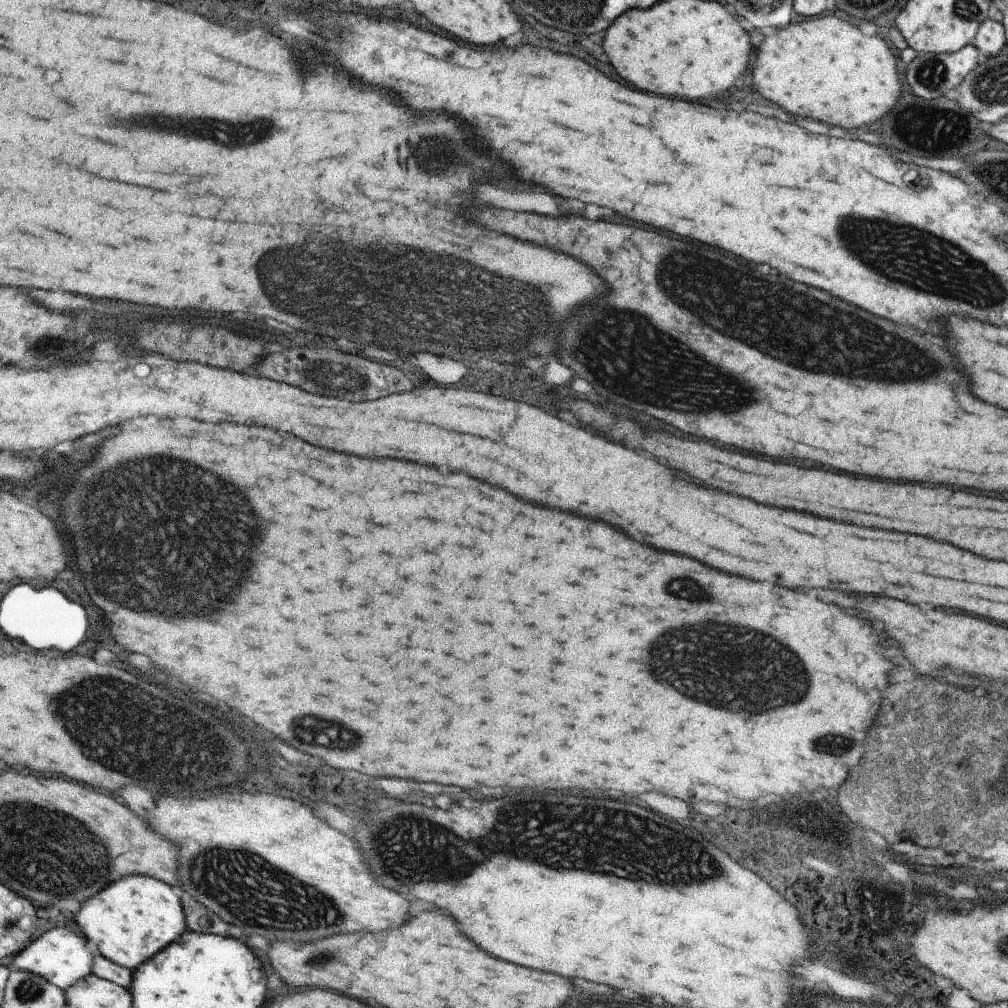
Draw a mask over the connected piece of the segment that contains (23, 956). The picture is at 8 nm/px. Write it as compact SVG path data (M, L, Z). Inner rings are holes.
M53 928L39 935L26 949L12 958L12 965L20 971L33 973L52 982L55 986L65 990L73 986L78 980L93 973L93 958L98 954L96 947L86 936L77 929L69 931L67 928Z

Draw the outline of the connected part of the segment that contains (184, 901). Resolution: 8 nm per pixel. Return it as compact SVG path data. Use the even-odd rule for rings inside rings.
M179 892L178 897L187 929L214 935L227 934L227 924L215 918L211 912L203 910L204 907L187 896L187 893Z

